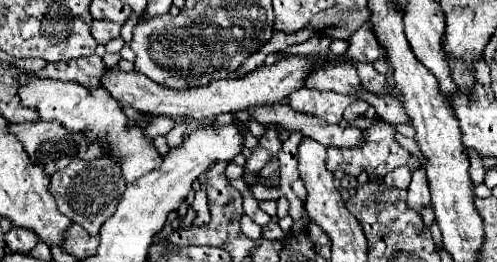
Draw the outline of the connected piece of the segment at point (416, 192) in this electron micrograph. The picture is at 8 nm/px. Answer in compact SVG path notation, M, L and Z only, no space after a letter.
M419 167L417 171L413 171L413 179L407 187L409 191L409 197L407 197L407 205L413 209L413 211L423 211L427 205L429 205L429 185L427 185L427 179L425 179L425 169Z

